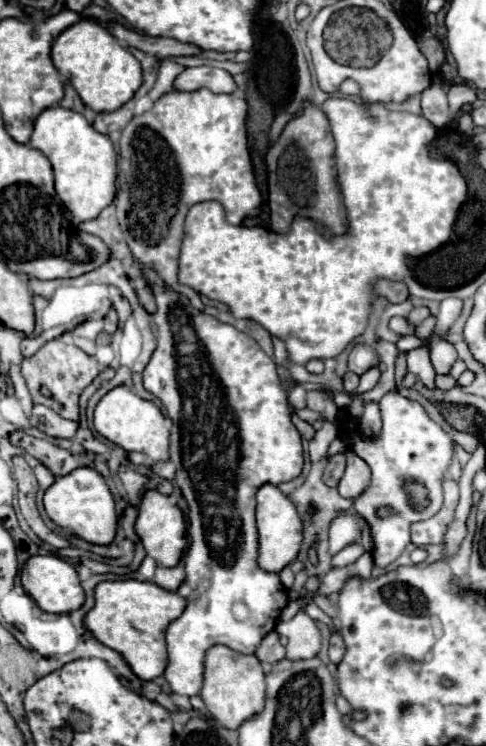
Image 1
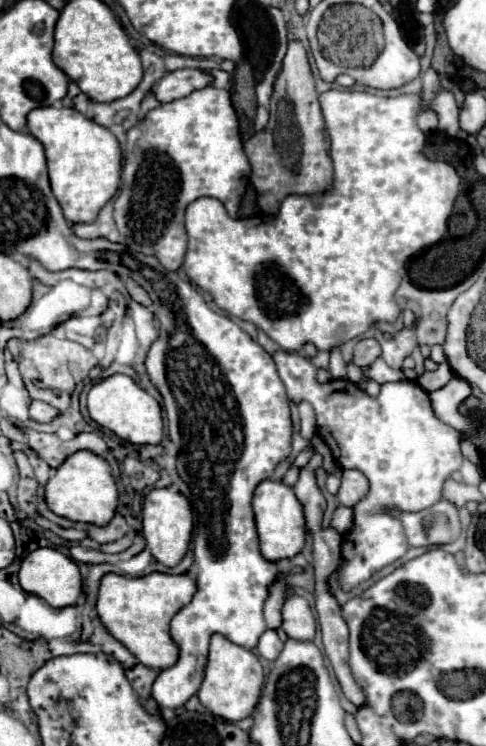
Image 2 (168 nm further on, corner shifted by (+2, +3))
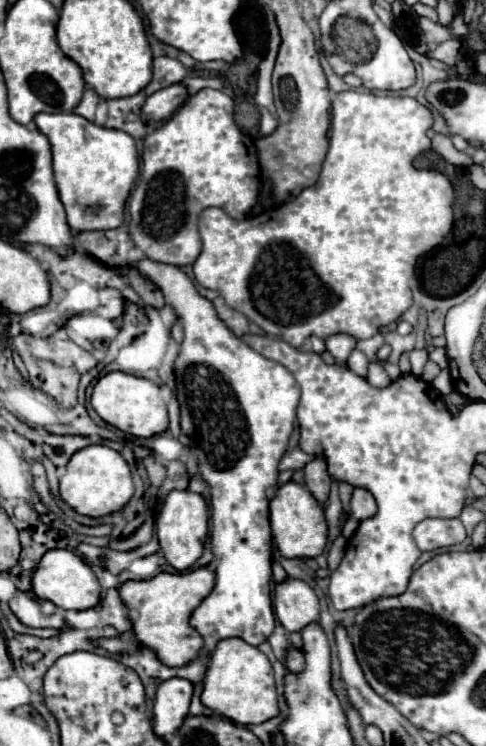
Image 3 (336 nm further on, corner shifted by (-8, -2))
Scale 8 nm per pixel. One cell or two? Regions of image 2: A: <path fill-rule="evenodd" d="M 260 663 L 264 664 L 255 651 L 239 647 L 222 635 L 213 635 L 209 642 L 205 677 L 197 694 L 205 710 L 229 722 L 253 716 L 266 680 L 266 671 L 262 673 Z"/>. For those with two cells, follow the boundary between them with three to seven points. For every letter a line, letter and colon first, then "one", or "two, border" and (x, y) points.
A: one

